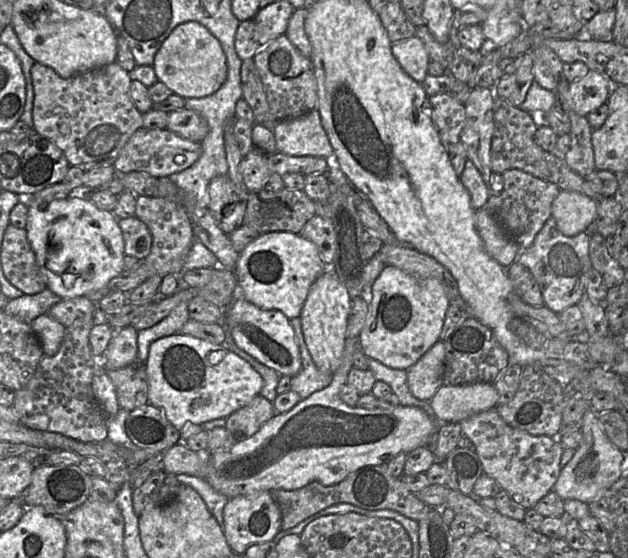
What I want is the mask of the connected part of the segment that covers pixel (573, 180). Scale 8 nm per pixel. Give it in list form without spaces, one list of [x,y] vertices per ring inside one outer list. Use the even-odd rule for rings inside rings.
[[[496,97],[494,132],[491,142],[491,168],[493,172],[503,174],[510,169],[520,169],[537,178],[556,184],[561,190],[585,194],[596,202],[604,199],[587,179],[567,165],[564,157],[547,152],[536,143],[537,129],[538,125],[531,113],[512,105],[503,98]]]

